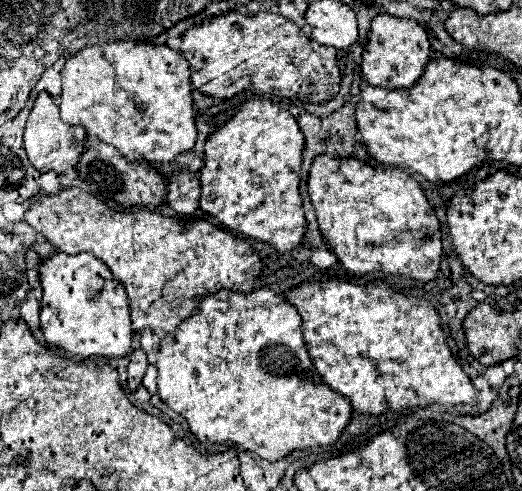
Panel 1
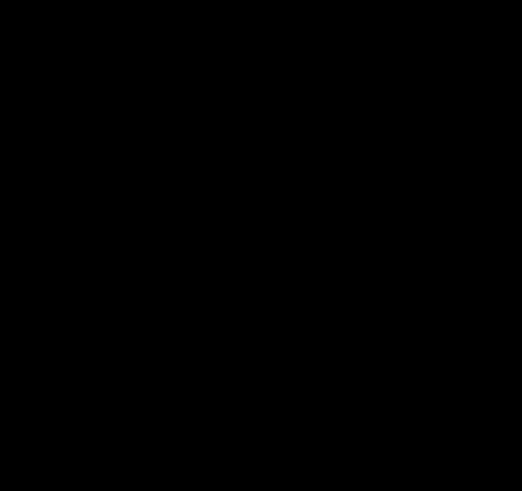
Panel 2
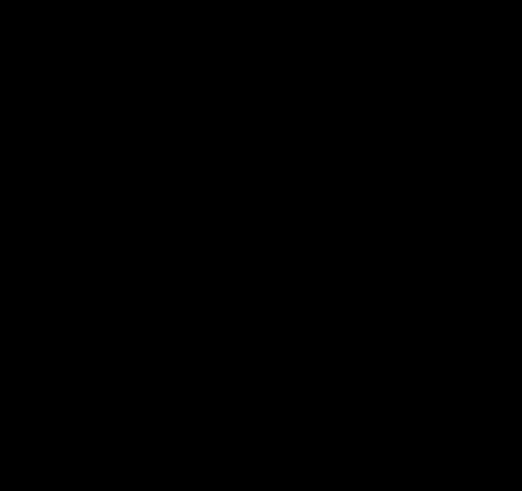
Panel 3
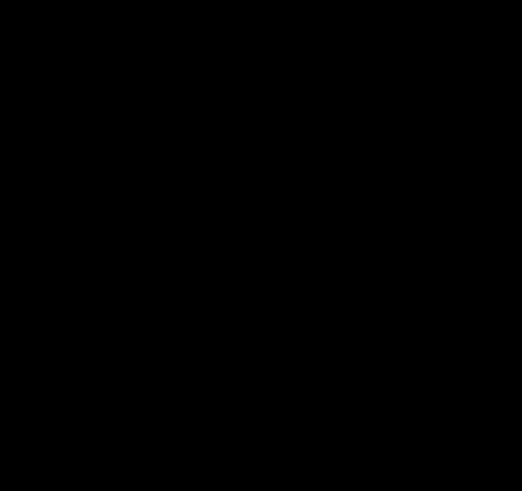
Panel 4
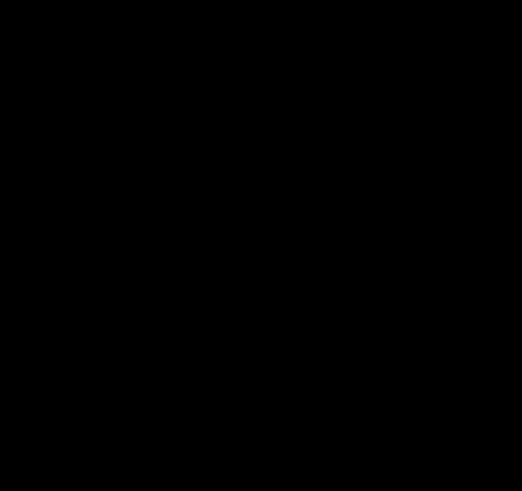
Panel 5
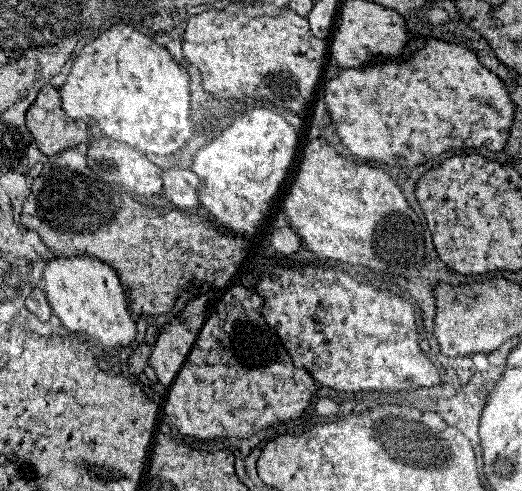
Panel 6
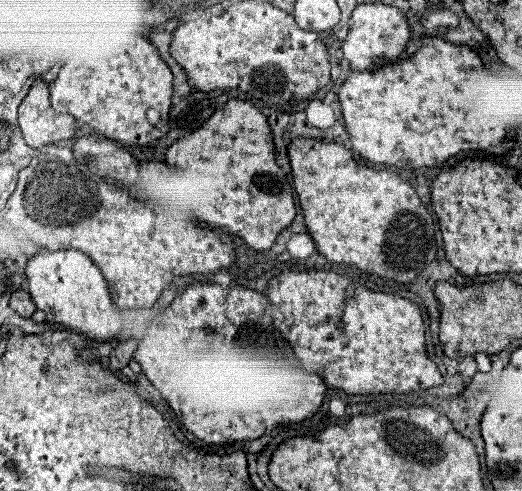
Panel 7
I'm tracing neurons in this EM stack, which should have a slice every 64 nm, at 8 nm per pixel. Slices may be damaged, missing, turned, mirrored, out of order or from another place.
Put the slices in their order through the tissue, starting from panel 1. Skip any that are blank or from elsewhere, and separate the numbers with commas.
1, 6, 7

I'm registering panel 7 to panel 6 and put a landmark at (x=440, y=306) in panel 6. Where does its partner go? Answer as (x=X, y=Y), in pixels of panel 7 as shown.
(x=448, y=309)

